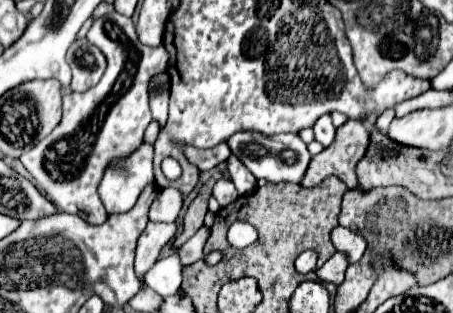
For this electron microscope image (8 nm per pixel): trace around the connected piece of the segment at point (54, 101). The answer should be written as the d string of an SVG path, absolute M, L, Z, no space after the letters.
M34 79L28 83L20 85L22 93L28 93L30 97L36 97L40 101L40 129L36 131L39 139L44 139L58 123L62 117L62 91L60 83L56 79Z

